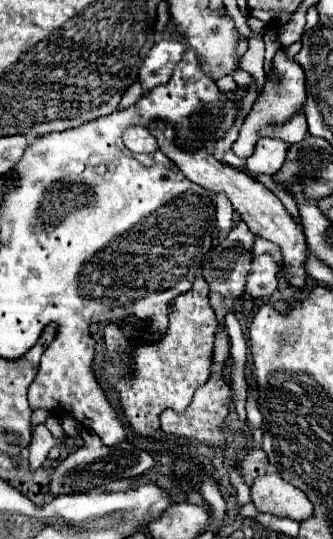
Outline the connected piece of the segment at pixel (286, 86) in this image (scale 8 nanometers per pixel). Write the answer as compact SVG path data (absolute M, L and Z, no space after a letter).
M279 48L271 60L271 70L269 74L265 74L265 84L261 88L261 92L257 94L257 100L249 112L249 116L243 122L243 128L239 132L239 138L233 144L233 152L247 160L249 156L253 156L255 146L259 142L259 132L267 126L283 126L285 122L289 122L293 116L297 116L299 112L305 112L305 102L307 102L307 92L305 92L305 74L303 74L303 66L299 66L297 60L291 60L287 56L285 48Z

